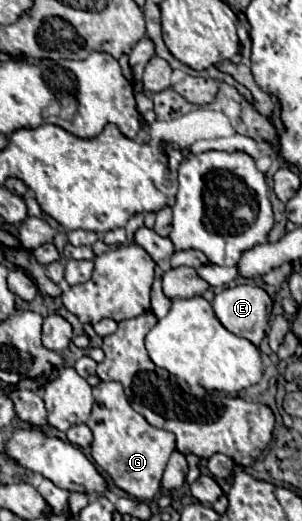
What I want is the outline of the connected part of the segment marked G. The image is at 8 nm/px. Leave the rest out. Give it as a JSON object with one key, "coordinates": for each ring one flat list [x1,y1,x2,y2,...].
{"coordinates":[[100,381,94,387,94,407,88,419,88,427,94,433,92,441,92,459,94,463,106,471,112,483,126,491,130,497,152,501,160,495,160,479,164,475,164,467,176,449,176,439,170,431,152,427,138,411,128,403,124,389,118,381]]}

